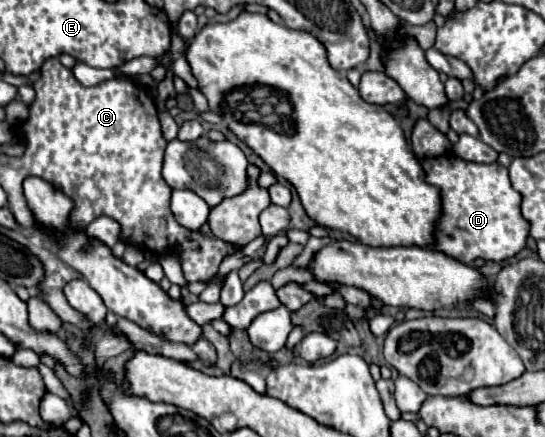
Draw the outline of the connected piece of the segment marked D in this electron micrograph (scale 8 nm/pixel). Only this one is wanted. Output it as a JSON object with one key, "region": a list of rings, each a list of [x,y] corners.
{"region":[[[457,156],[421,160],[425,182],[441,190],[441,216],[433,230],[433,250],[439,250],[463,264],[475,258],[503,262],[515,256],[527,240],[529,224],[521,216],[521,194],[511,186],[507,168],[499,162],[473,164]]]}

